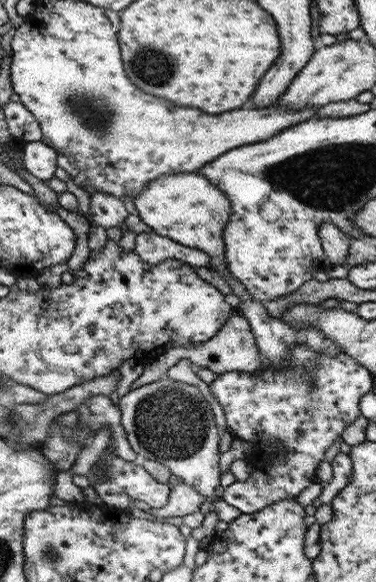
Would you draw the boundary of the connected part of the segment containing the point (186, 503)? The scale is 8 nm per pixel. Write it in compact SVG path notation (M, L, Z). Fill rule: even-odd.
M174 480L174 489L170 494L168 505L162 508L150 507L149 513L158 518L172 518L172 516L185 517L200 511L200 506L206 499L196 491L194 486Z

